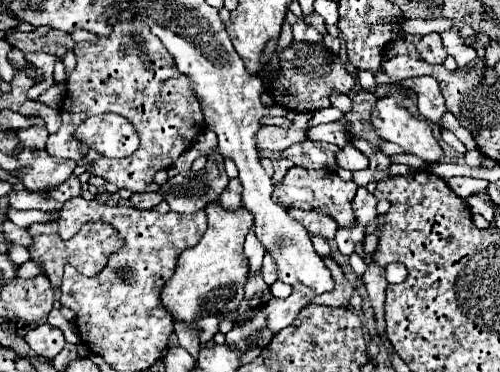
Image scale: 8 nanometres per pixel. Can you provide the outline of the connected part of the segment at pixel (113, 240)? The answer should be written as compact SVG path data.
M56 219L50 221L50 223L44 223L44 225L36 223L36 225L32 225L28 231L30 231L32 237L34 237L34 247L30 247L30 255L32 255L34 261L42 263L42 269L46 271L46 275L48 275L48 279L50 279L50 283L52 283L54 289L60 287L62 269L64 269L66 263L72 263L72 265L74 265L80 273L84 273L86 277L94 277L94 275L98 275L98 273L106 267L110 255L114 255L118 249L124 247L124 239L118 235L118 231L116 231L110 223L104 223L104 221L92 221L92 223L82 225L80 233L74 235L72 239L68 239L68 241L60 239Z

